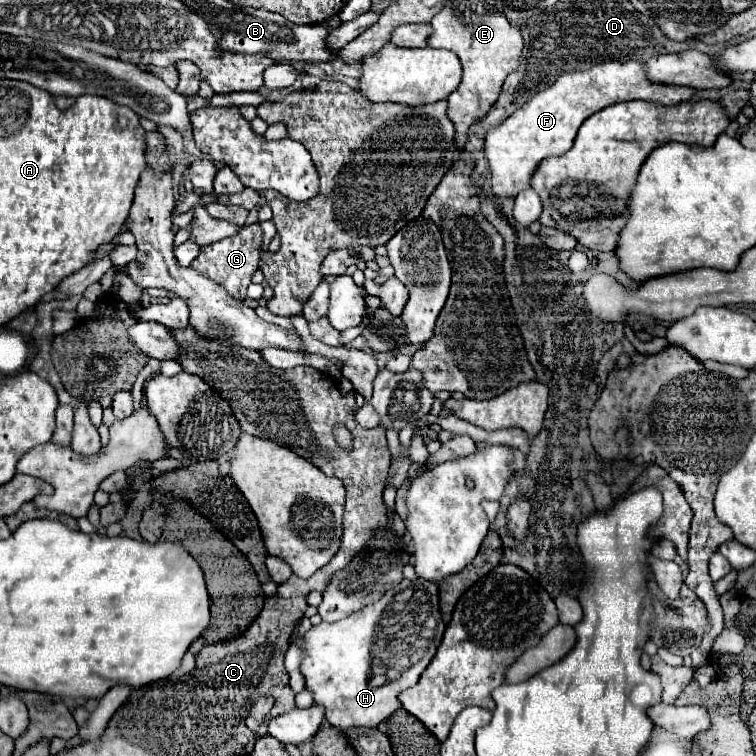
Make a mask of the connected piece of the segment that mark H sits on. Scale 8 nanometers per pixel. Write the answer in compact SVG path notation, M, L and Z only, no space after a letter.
M430 580L404 582L398 588L388 590L378 602L350 614L344 620L332 624L320 622L312 626L302 638L304 658L300 672L306 678L306 688L314 694L314 702L326 708L326 720L334 728L376 728L400 708L398 694L418 682L420 674L434 658L442 642L444 630L446 626L440 614L438 586Z

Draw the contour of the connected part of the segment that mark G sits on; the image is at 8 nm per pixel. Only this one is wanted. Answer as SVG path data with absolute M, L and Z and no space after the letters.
M260 224L242 226L234 238L226 238L226 240L220 240L216 244L202 246L198 258L194 258L194 262L192 262L192 268L196 268L202 276L208 276L208 278L220 282L234 298L244 300L250 278L258 270L260 252L262 252L262 236L264 234L262 234Z

